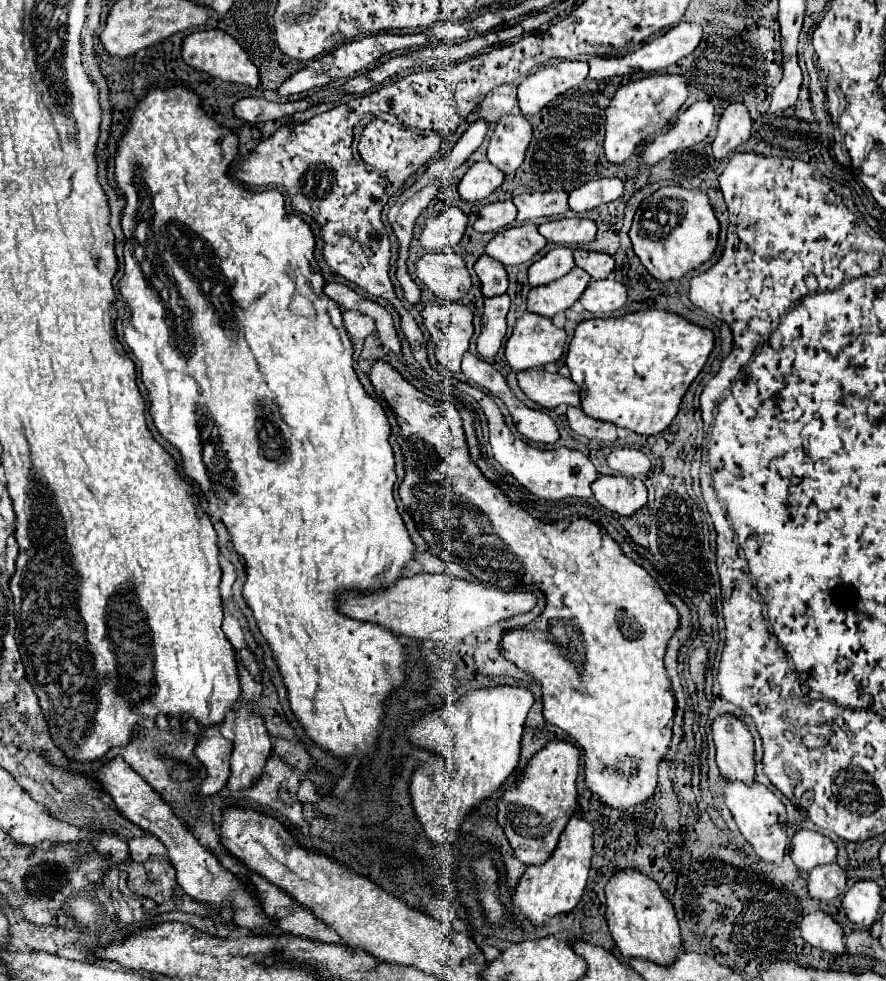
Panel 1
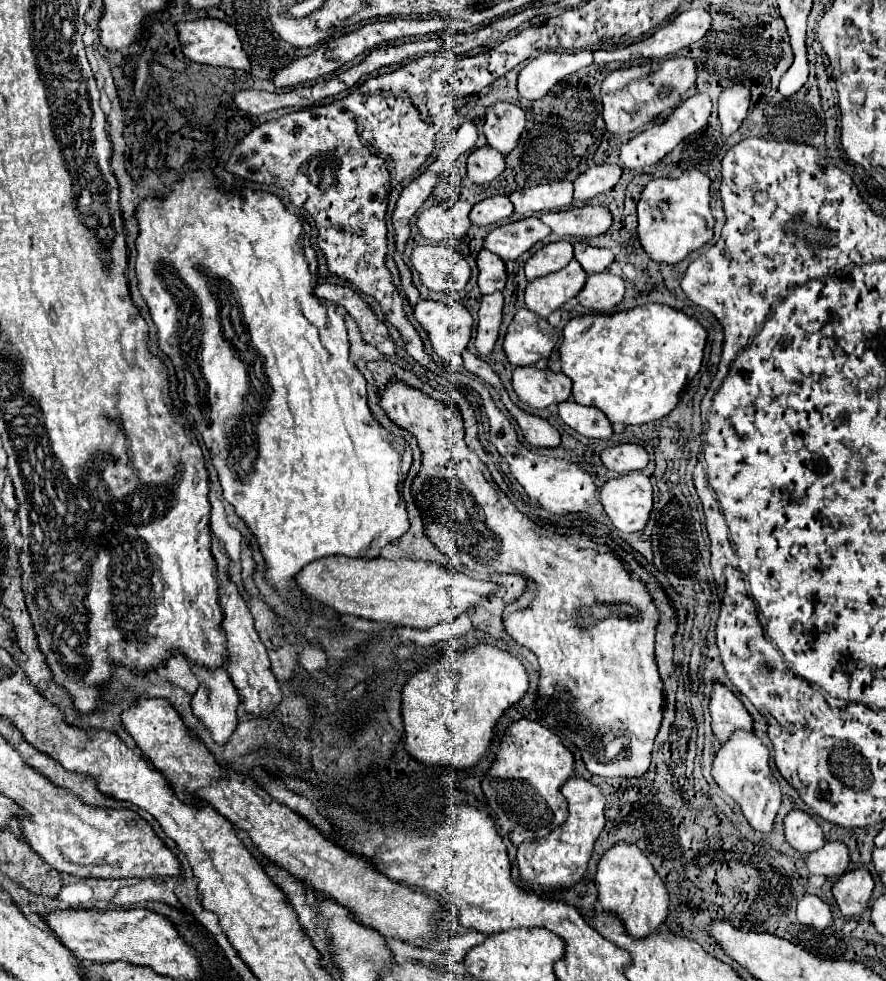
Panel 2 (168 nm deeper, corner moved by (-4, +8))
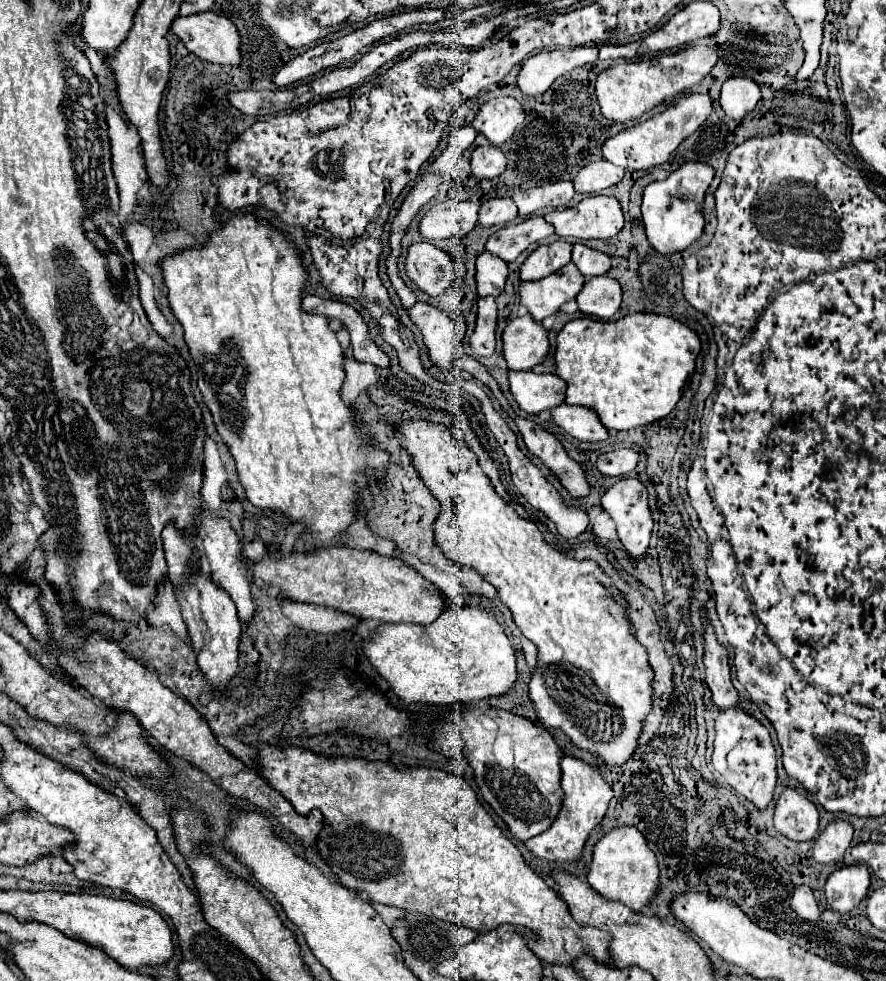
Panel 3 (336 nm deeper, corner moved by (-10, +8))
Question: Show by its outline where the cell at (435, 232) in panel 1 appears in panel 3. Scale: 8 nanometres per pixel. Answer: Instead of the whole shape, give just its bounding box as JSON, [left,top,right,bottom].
[419,200,479,240]

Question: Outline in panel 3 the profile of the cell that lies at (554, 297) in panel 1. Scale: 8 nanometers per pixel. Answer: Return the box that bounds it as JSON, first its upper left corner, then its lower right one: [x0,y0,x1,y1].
[519,262,583,322]

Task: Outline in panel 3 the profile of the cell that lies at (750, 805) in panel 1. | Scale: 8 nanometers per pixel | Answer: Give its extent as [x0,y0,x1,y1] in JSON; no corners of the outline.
[713,706,777,808]

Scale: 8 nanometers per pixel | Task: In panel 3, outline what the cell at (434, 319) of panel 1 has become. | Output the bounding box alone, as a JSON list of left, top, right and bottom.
[407,302,465,368]

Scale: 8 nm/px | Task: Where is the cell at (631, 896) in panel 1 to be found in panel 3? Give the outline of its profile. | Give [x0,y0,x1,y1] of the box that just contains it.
[587,826,659,912]

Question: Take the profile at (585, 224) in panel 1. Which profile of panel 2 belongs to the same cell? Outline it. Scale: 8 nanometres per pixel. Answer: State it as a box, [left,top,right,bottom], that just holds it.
[541,204,611,238]

